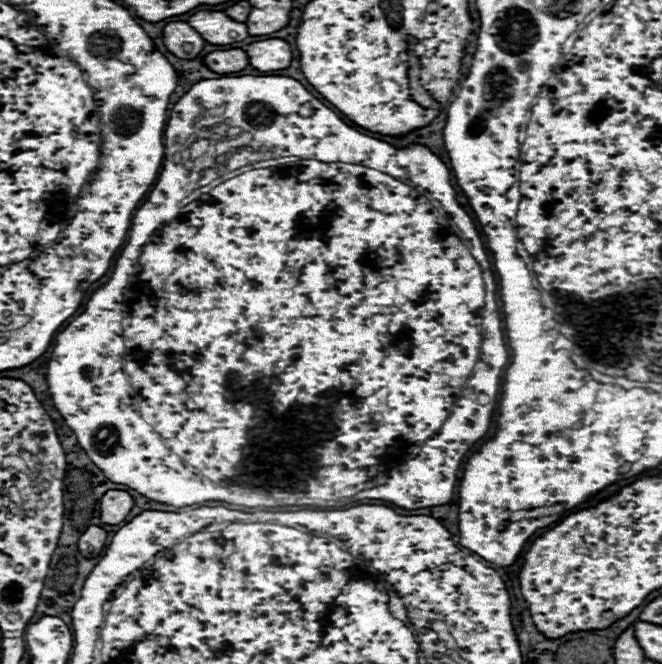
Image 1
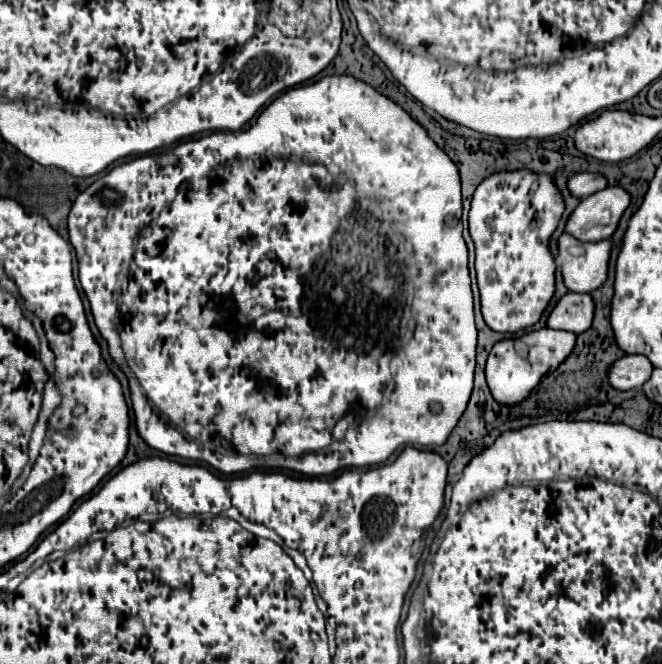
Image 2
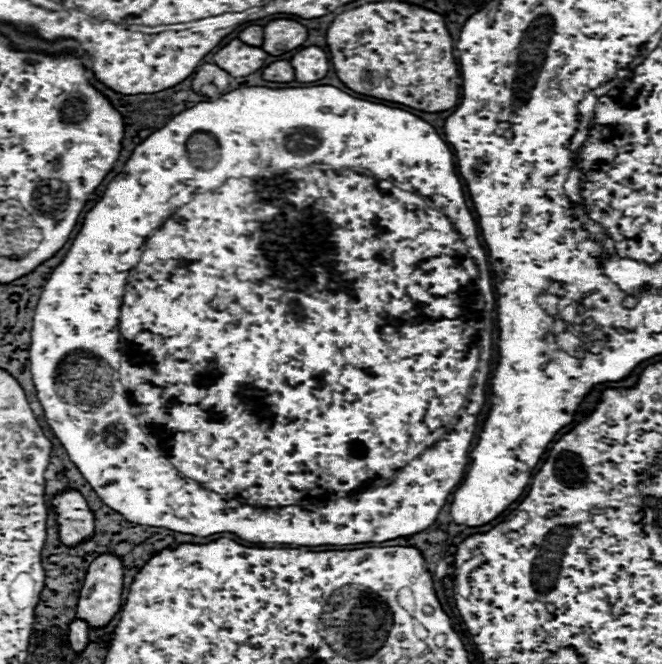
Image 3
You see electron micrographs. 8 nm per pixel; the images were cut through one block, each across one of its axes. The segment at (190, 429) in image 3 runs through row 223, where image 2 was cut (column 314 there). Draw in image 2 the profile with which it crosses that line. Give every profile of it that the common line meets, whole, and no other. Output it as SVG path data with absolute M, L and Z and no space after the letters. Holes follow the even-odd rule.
M326 76L318 82L292 88L286 94L280 94L262 112L255 124L247 130L228 131L228 133L214 131L211 135L203 136L199 140L182 141L183 143L174 147L173 150L181 165L160 166L152 156L140 156L130 162L114 166L106 176L98 178L84 192L80 192L70 210L68 230L70 230L70 242L76 252L78 274L80 274L80 284L84 288L84 294L86 294L86 288L94 288L94 286L118 286L118 276L124 270L126 258L132 260L128 284L120 286L120 296L118 296L118 306L122 310L122 332L120 332L120 318L118 318L116 302L90 302L90 308L92 308L92 316L100 334L108 340L112 358L120 364L120 368L126 372L130 380L132 406L134 406L138 434L148 442L150 448L156 448L166 454L176 454L188 460L204 460L224 474L234 474L250 466L264 466L268 460L270 468L280 466L280 468L302 472L306 476L330 476L340 468L382 464L400 446L444 444L468 404L468 398L472 394L472 382L474 382L474 366L476 366L476 326L474 326L472 290L470 290L470 276L468 276L468 250L462 238L462 200L460 200L460 176L458 176L456 164L430 140L428 134L424 134L424 128L418 126L410 118L408 112L404 112L398 104L394 104L386 96L380 96L368 84L354 80L352 76ZM292 150L296 150L296 160L282 160L282 158L292 158ZM235 158L236 160L252 160L231 162ZM266 158L276 158L276 160L266 160ZM226 162L230 164L212 174L212 176L222 176L220 182L222 180L226 182L226 202L198 202L198 200L188 202L190 190L192 194L196 194L194 186L204 184L200 180L188 180L184 184L186 188L180 188L180 194L178 194L180 184L187 178L199 178L200 174L204 176ZM310 162L322 164L322 166L316 166ZM328 172L334 176L344 174L346 178L334 178ZM348 180L354 186L348 184ZM358 194L364 194L364 196L358 196ZM175 197L176 200L174 200ZM132 198L136 200L136 206ZM392 220L398 226L398 230L406 236L406 240L412 242L414 254L412 254L410 242L406 242L398 234L396 226L390 222ZM264 276L274 276L274 282L270 282L272 278L264 278ZM410 279L416 286L414 310L410 310L410 298L412 298L410 294L414 288ZM342 286L344 286L344 292L342 292ZM412 312L416 314L416 326L414 326ZM412 326L414 326L414 338L408 342L412 334ZM120 336L122 336L124 352L120 348ZM400 350L401 353L398 354ZM394 354L398 354L398 364L390 364ZM128 366L132 368L136 376L130 372ZM390 368L394 376L394 390L390 392L388 400L384 400L384 392L390 382ZM352 422L360 422L360 424L352 424ZM206 444L212 444L212 446L206 446ZM272 452L282 452L282 454L270 456ZM250 454L254 456L252 462L248 460L248 466L242 466L240 464L242 456L250 458Z

